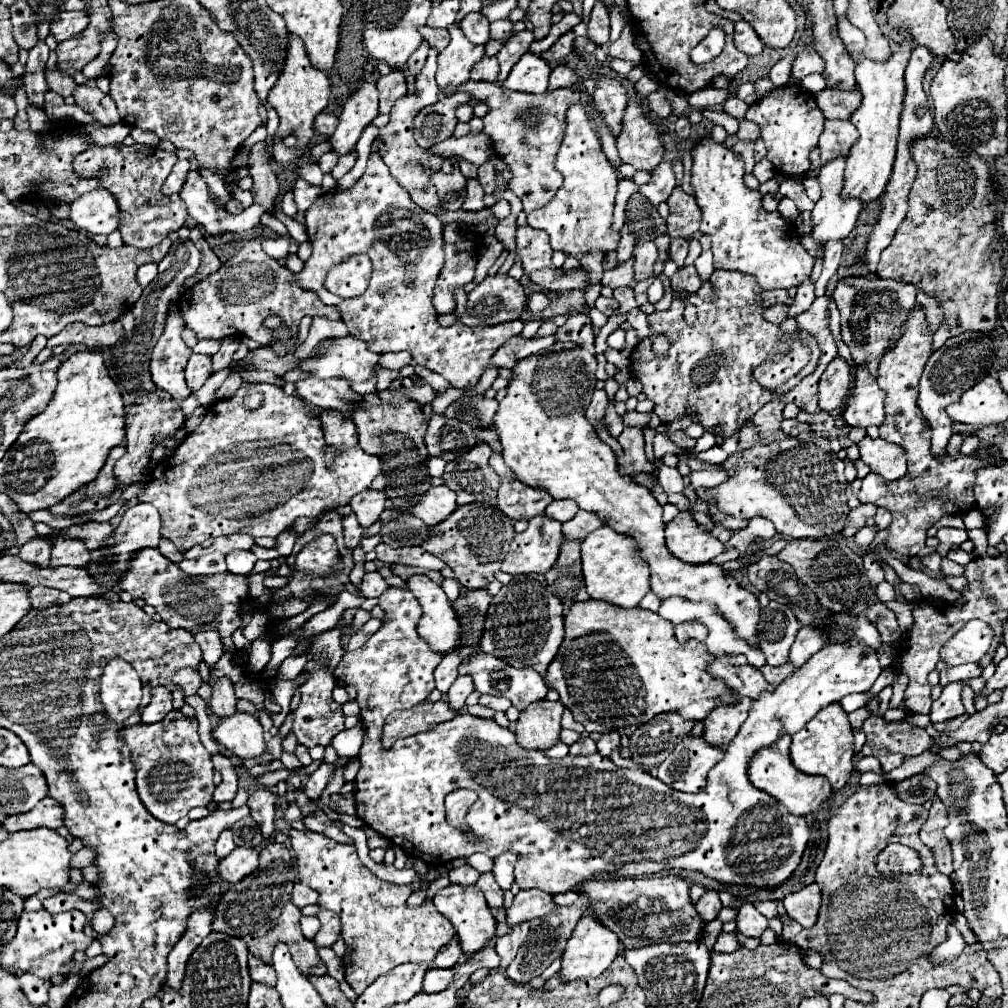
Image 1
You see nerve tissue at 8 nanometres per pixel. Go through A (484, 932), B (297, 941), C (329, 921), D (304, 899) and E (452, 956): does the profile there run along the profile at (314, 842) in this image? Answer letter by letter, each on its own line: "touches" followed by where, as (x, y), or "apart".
A: touches (444, 916)
B: touches (293, 861)
C: touches (337, 915)
D: touches (312, 888)
E: touches (440, 949)

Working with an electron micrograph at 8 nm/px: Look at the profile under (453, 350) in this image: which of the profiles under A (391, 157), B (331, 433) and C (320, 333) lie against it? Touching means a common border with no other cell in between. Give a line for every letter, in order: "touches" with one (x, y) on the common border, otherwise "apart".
A: touches (404, 187)
B: apart
C: touches (345, 326)

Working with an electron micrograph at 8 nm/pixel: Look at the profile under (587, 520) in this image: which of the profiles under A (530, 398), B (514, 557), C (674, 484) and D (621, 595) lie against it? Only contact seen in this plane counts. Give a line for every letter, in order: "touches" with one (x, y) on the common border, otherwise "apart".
A: touches (592, 513)
B: touches (561, 532)
C: apart
D: touches (591, 531)

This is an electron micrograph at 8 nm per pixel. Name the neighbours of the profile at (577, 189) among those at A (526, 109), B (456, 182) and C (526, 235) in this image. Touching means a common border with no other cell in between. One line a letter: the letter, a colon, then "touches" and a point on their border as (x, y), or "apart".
A: touches (554, 161)
B: apart
C: touches (543, 231)

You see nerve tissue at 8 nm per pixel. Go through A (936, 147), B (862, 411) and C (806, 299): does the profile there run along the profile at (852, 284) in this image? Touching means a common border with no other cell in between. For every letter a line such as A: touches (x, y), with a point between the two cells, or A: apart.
A: touches (899, 280)
B: touches (867, 369)
C: apart

